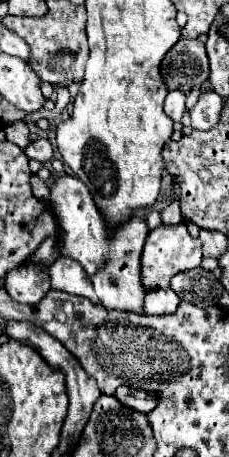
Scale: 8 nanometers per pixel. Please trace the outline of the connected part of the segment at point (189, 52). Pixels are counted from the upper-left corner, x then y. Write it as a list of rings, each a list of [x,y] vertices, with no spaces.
[[[179,40],[161,62],[161,76],[169,90],[189,92],[195,84],[203,84],[209,78],[209,60],[205,54],[205,44],[201,40]]]

